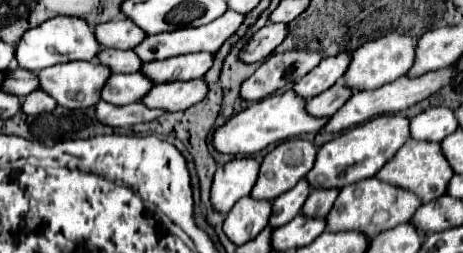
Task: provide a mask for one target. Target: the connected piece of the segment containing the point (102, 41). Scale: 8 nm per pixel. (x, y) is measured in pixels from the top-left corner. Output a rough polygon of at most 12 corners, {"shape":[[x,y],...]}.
{"shape":[[124,17],[96,25],[98,45],[132,49],[144,31]]}

